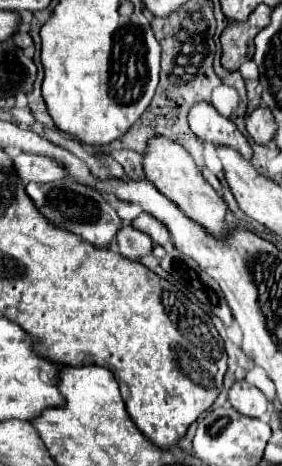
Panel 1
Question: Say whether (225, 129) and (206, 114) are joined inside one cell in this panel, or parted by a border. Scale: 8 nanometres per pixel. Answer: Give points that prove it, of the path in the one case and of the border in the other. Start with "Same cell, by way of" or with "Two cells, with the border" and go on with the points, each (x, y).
Same cell, by way of (225, 127)

